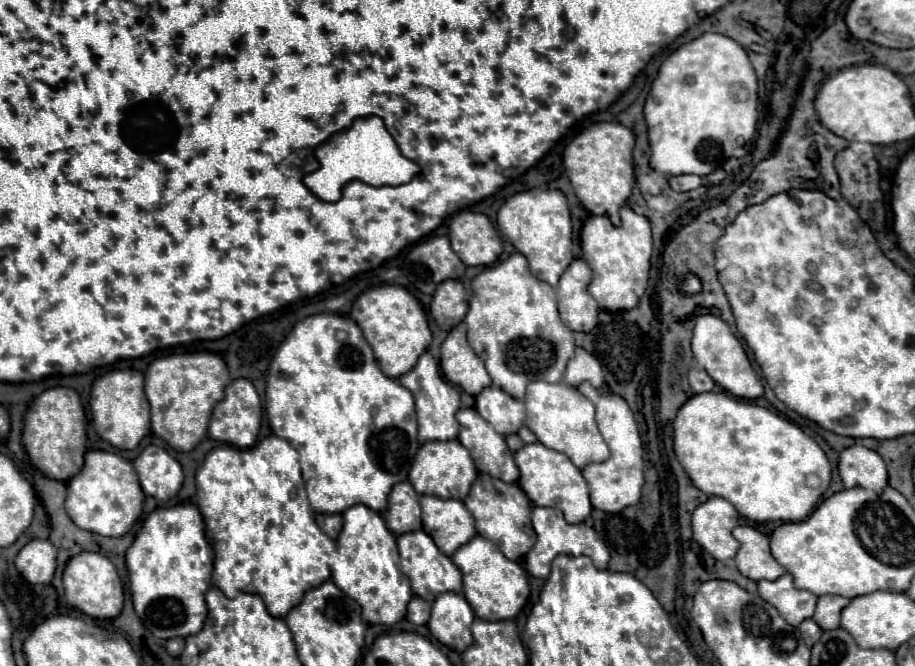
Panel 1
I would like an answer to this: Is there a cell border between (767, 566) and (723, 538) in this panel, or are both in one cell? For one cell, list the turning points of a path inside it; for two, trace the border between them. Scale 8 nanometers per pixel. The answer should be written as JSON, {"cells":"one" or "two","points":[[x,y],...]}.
{"cells":"two","points":[[731,561],[739,550],[740,543],[735,539],[733,533],[733,529],[739,524]]}

